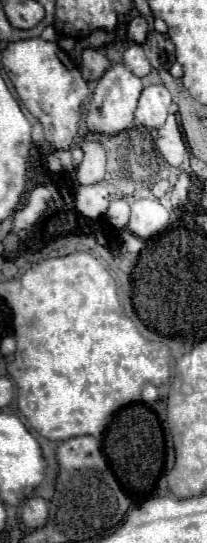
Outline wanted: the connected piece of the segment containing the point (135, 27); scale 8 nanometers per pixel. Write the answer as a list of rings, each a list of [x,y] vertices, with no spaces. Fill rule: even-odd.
[[[134,16],[128,24],[128,38],[142,44],[146,40],[146,34],[148,34],[148,22],[142,16]]]

